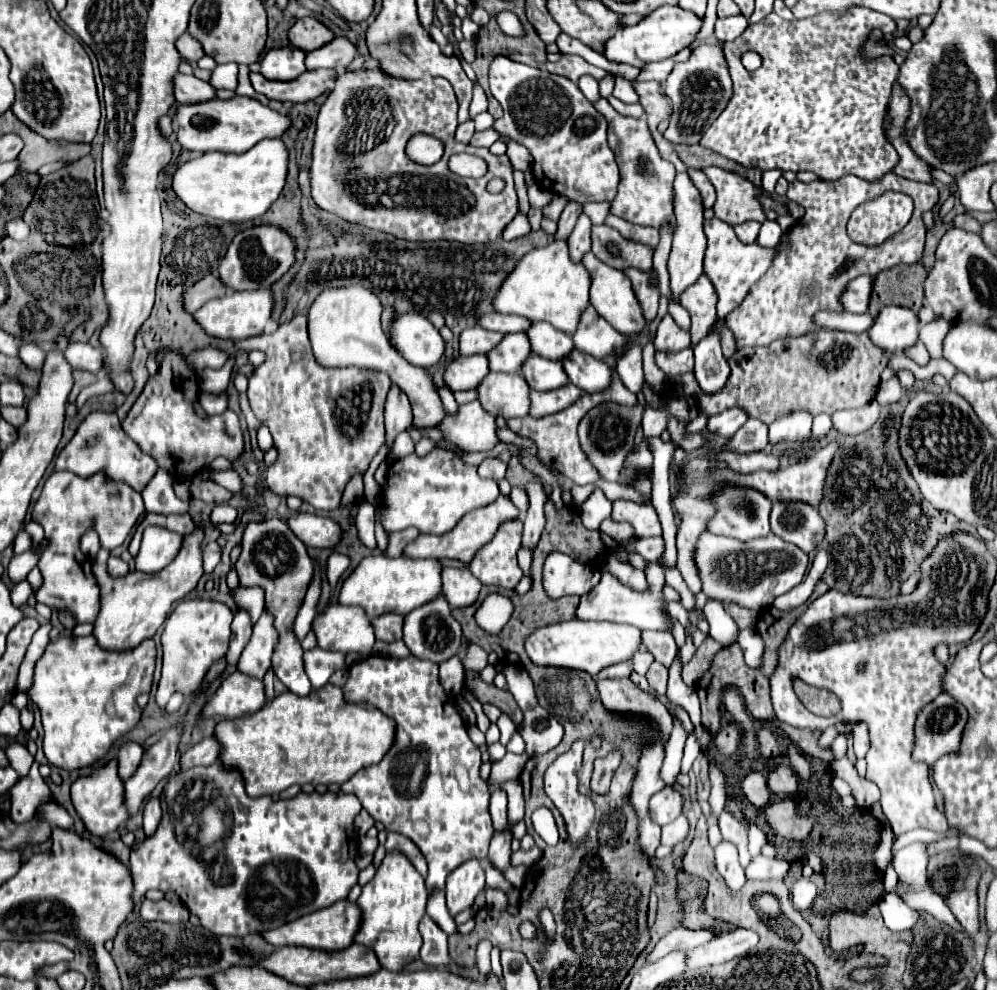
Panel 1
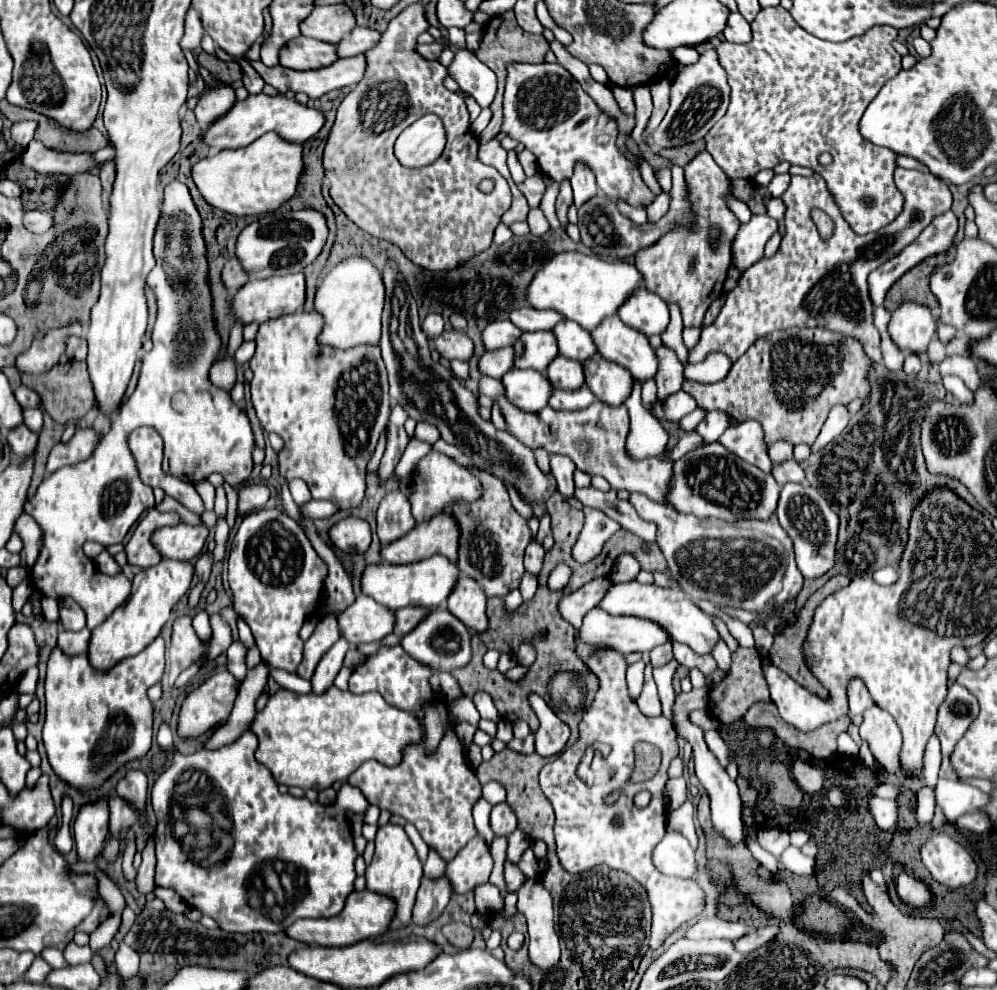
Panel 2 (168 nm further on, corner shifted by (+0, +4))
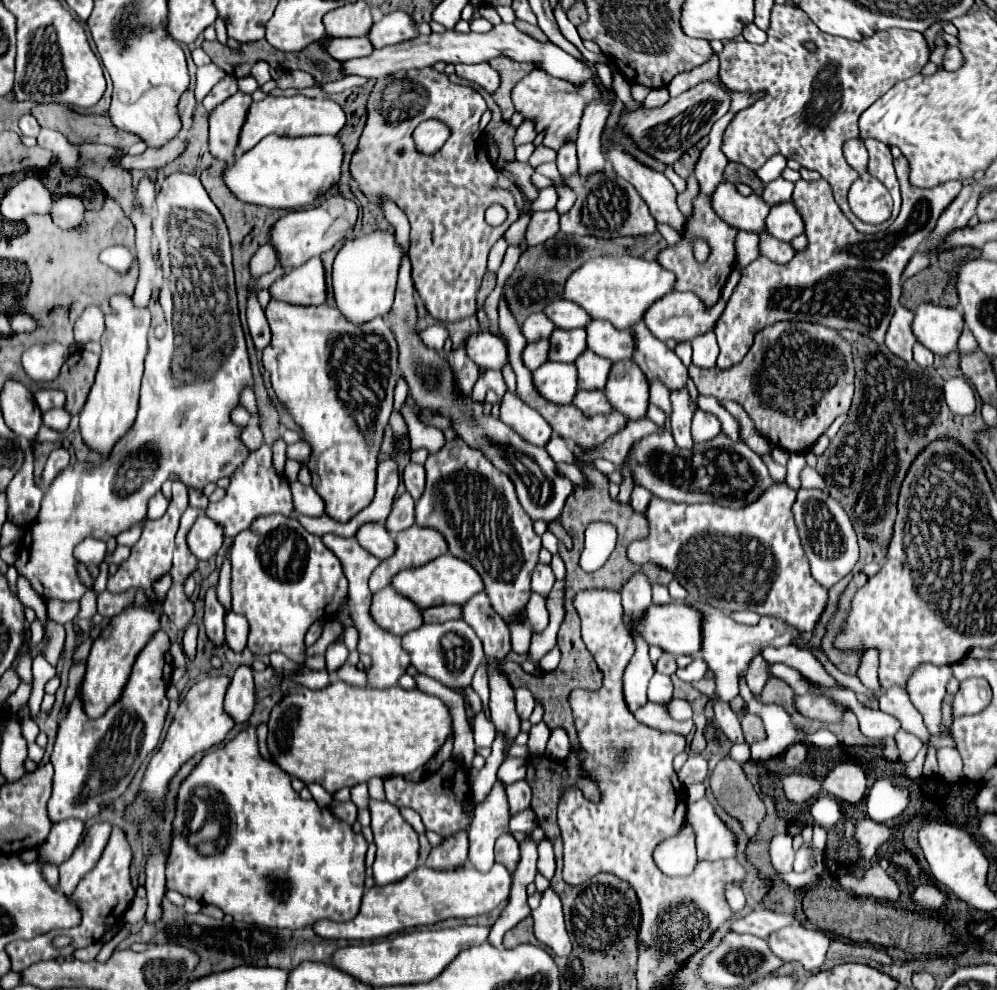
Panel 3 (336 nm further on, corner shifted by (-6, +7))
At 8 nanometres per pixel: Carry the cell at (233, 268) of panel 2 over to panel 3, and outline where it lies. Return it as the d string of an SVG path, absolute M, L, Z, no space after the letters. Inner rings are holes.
M262 245L250 259L250 277L258 279L260 275L272 271L276 267L276 251L270 245Z

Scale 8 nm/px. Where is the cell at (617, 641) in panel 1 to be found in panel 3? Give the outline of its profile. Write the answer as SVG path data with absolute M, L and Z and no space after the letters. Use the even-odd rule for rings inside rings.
M684 603L650 605L638 619L624 615L626 629L632 637L642 637L648 645L656 645L672 655L698 655L700 653L700 613Z

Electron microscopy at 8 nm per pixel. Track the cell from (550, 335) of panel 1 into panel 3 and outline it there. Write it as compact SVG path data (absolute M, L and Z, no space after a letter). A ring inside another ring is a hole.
M590 321L586 327L586 345L596 355L608 359L608 361L620 361L630 359L634 351L634 339L628 329L618 331L608 321Z

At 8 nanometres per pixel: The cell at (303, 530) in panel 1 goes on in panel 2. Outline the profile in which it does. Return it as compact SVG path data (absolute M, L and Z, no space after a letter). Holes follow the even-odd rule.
M348 516L330 528L330 540L344 554L364 554L372 542L372 530L366 520Z

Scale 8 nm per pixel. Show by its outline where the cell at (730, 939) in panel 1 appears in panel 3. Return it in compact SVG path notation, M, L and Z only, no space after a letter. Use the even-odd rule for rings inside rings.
M798 923L768 935L770 951L782 961L800 961L806 969L818 969L826 961L830 937Z

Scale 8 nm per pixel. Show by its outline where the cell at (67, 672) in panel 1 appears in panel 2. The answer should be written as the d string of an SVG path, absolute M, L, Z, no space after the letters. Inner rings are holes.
M158 636L146 650L136 656L124 658L108 672L96 672L88 664L88 656L66 656L60 648L54 648L48 660L46 672L46 724L42 740L46 746L48 762L56 776L74 786L78 792L100 788L108 778L112 778L124 764L140 760L152 746L152 714L154 706L148 700L148 688L160 682L164 674L164 640Z

